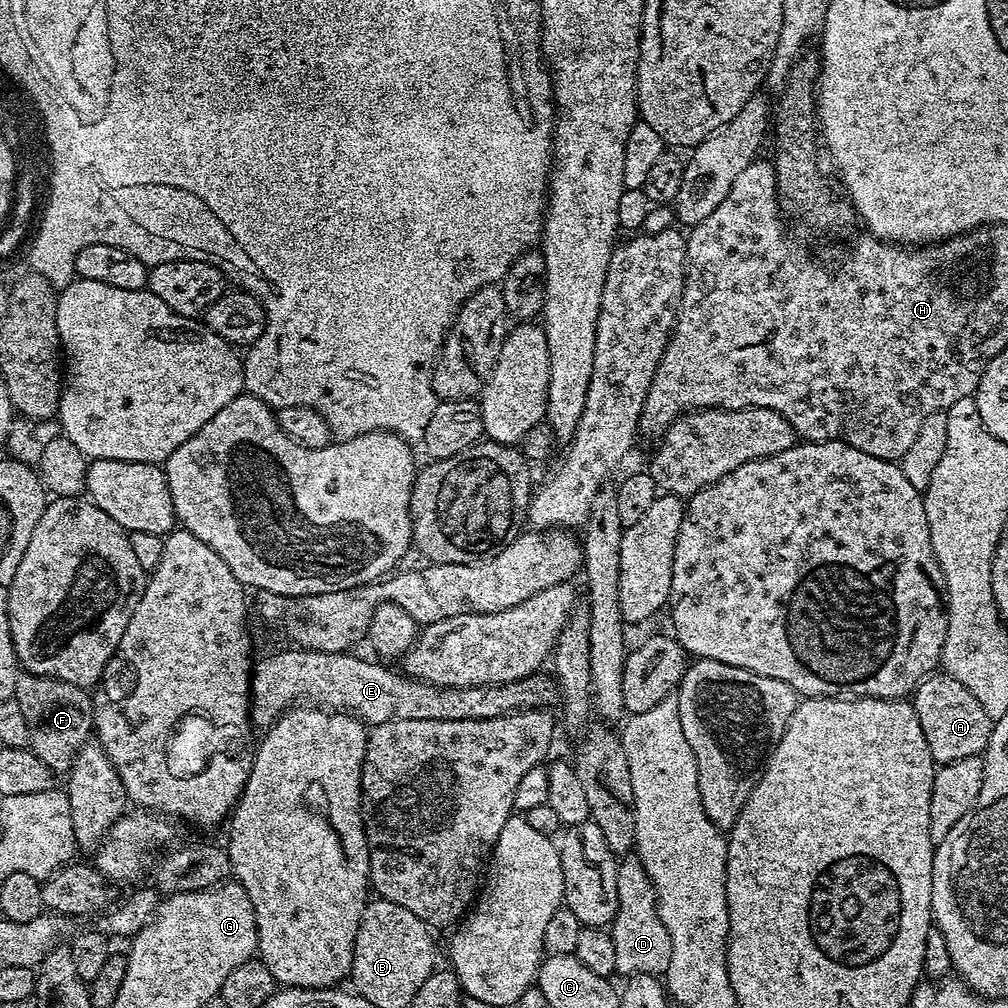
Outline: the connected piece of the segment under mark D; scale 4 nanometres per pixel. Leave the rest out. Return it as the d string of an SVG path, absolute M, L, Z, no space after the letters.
M632 854L617 863L618 910L612 919L610 931L614 938L616 972L621 977L658 976L663 977L670 966L670 934L662 926L662 918L656 909L656 891L642 866Z

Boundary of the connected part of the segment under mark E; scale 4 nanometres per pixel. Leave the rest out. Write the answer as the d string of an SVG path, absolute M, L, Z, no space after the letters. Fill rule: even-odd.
M287 646L281 652L272 652L265 660L257 659L252 672L252 691L250 693L250 715L252 723L257 729L267 730L275 724L279 716L283 716L289 708L299 705L301 702L307 702L309 705L333 712L342 712L351 714L364 721L365 725L371 726L381 724L382 722L398 722L399 720L409 720L410 718L430 718L431 720L485 720L486 718L498 718L506 716L510 712L519 712L525 708L544 708L552 700L552 692L554 696L554 680L551 675L537 674L528 676L525 680L515 680L510 684L489 684L488 686L478 686L477 688L439 688L433 684L427 684L424 680L414 680L407 674L401 674L399 671L391 672L389 665L384 662L377 662L375 659L363 660L360 656L352 656L351 651L347 652L319 652L318 650L310 650L309 648L301 648L296 646Z

